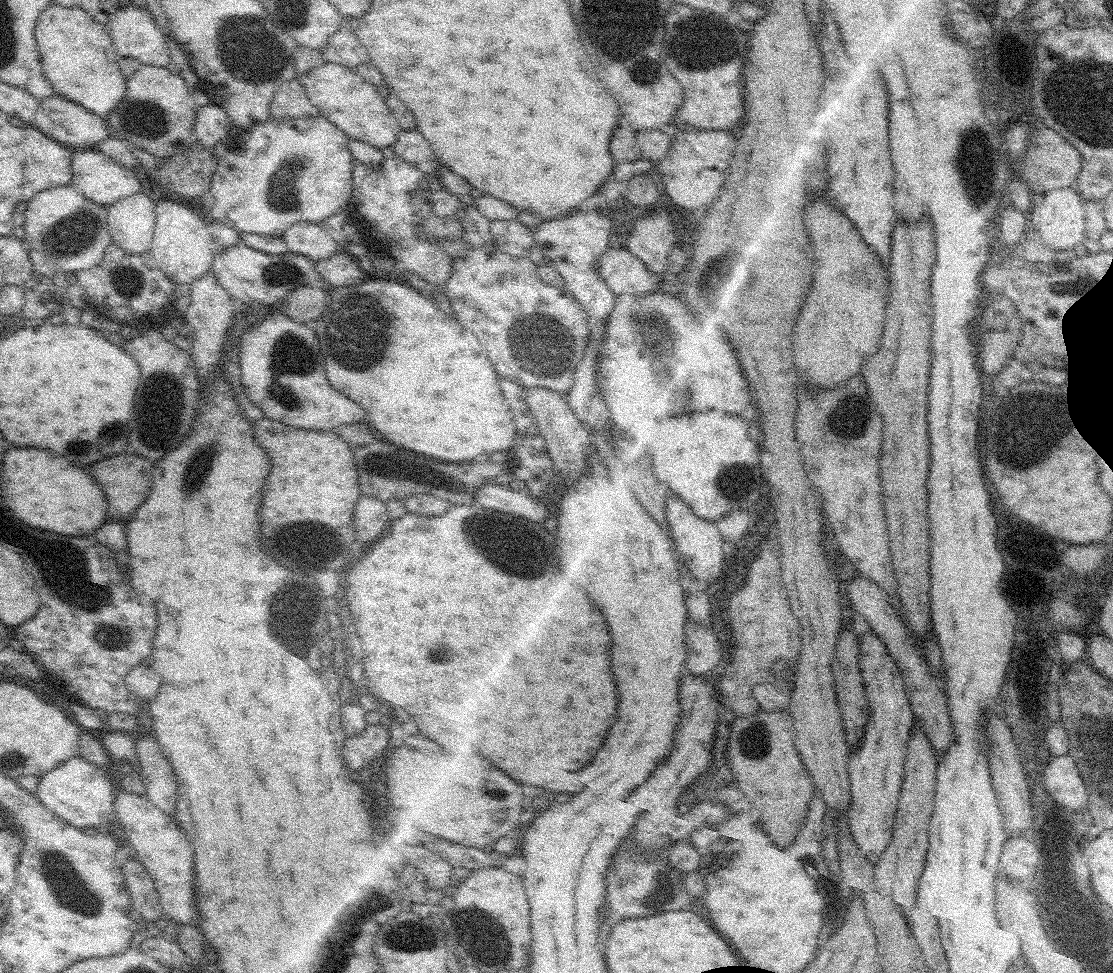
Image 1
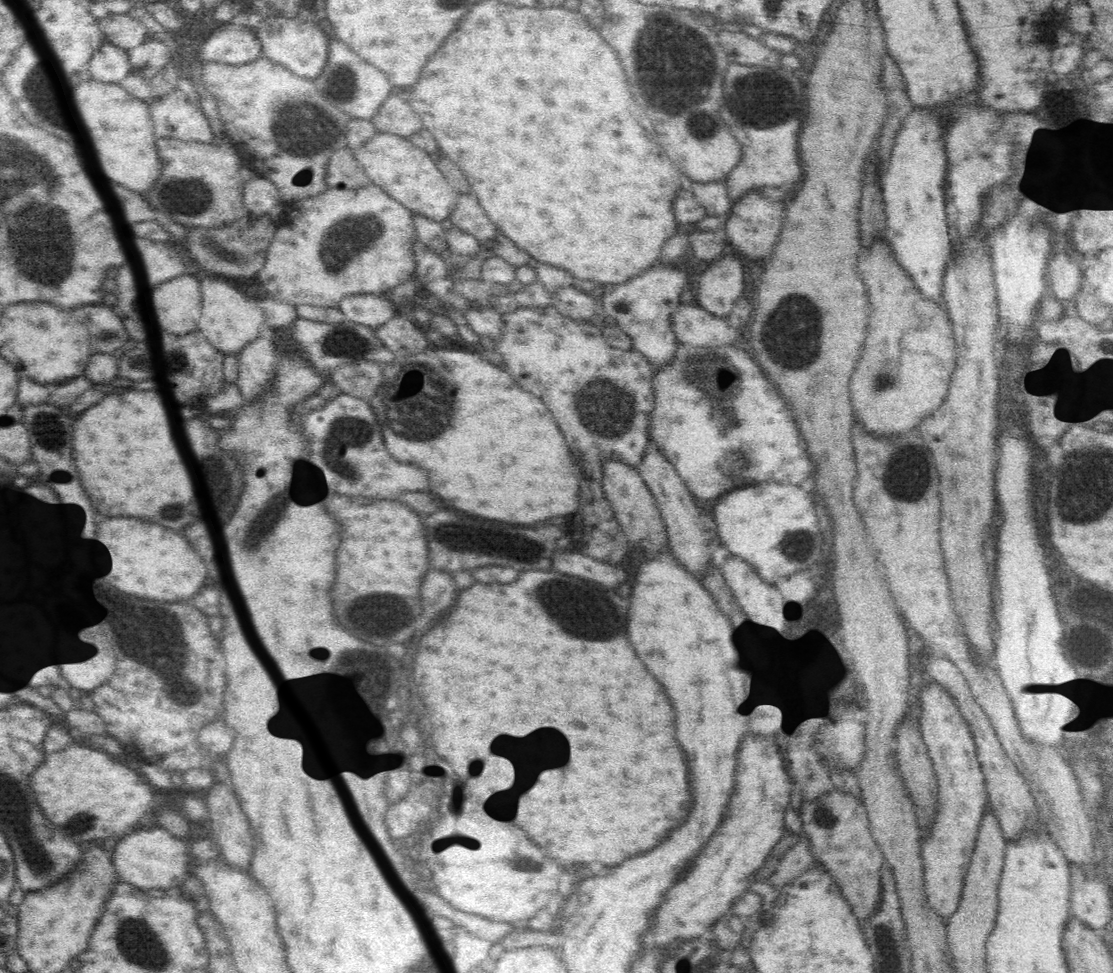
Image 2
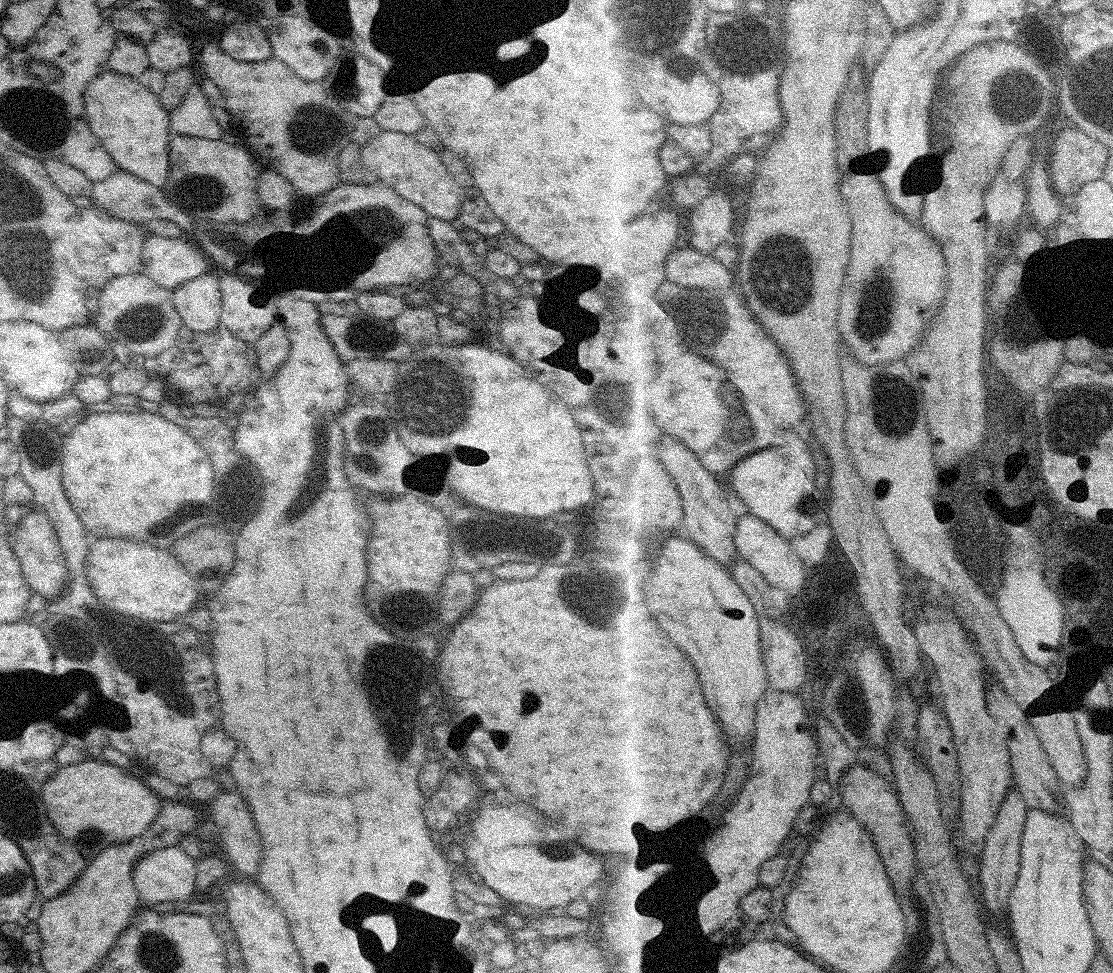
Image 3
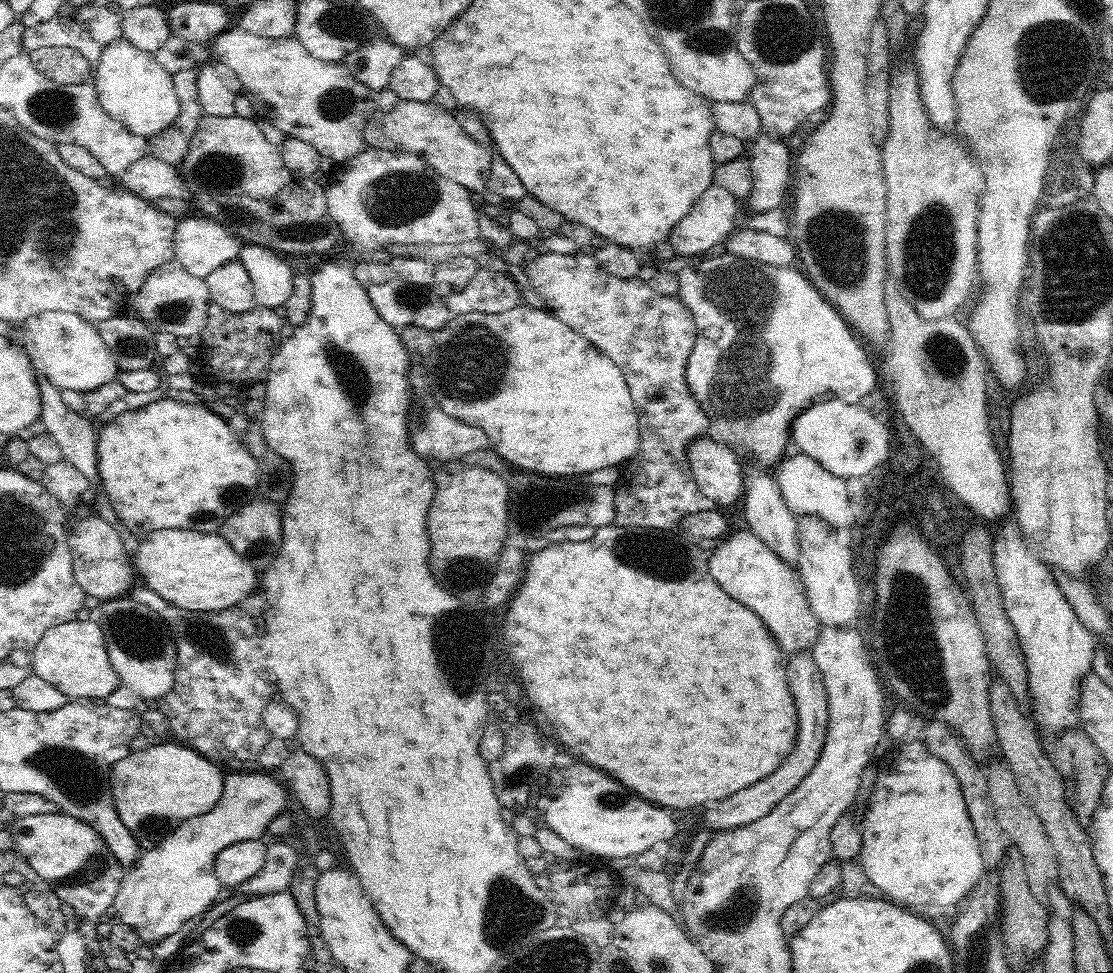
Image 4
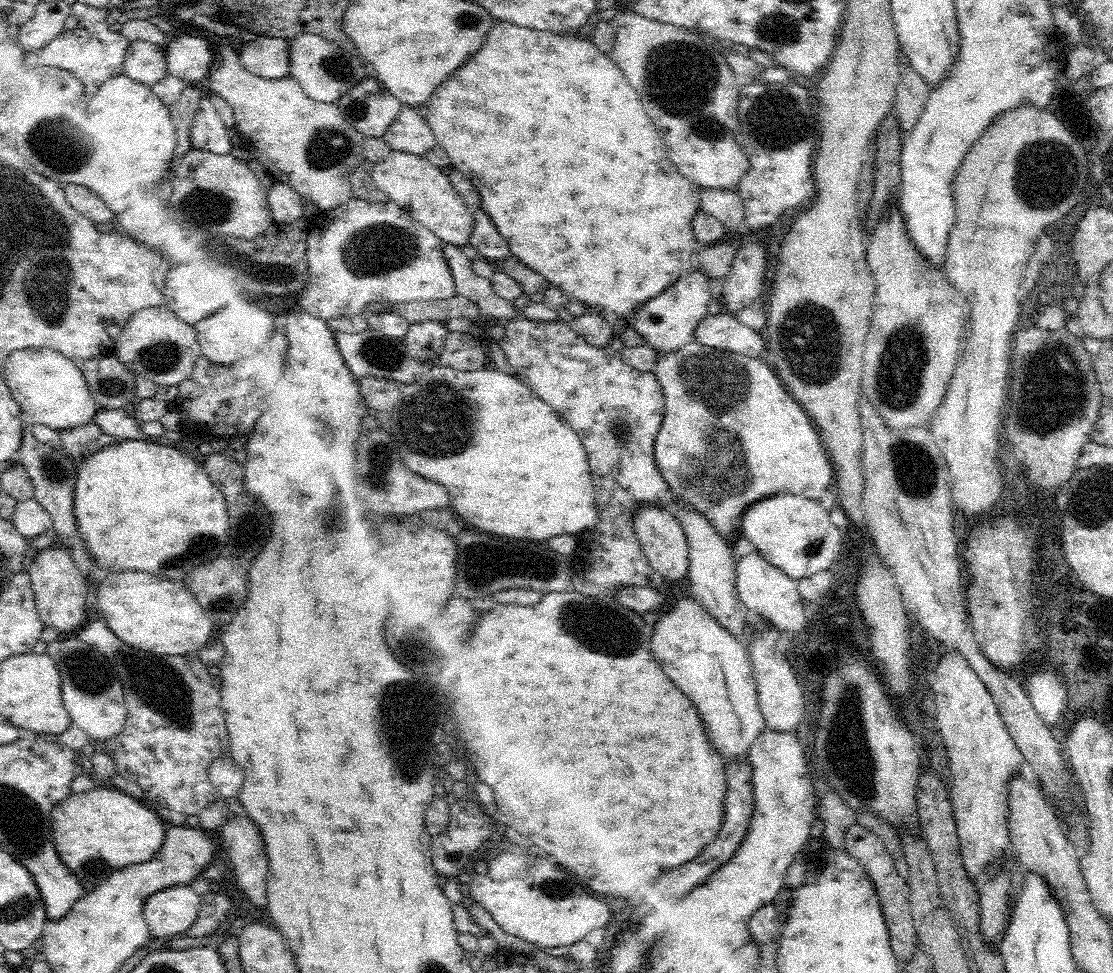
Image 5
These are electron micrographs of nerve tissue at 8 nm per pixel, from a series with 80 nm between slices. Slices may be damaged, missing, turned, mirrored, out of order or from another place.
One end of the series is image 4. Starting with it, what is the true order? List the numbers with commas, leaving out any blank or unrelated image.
4, 5, 3, 2, 1

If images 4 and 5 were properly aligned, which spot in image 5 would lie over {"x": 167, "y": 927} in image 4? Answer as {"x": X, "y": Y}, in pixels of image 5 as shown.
{"x": 93, "y": 968}

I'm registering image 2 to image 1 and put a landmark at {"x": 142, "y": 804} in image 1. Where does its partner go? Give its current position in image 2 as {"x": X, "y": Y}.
{"x": 217, "y": 864}

